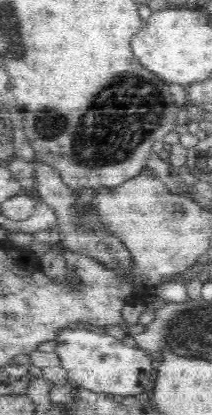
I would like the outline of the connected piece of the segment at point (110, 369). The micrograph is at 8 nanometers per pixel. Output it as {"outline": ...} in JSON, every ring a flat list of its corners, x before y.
{"outline":[[78,325,63,328,57,332,55,352,61,366,67,370,69,381,96,393,114,396,131,396,141,394,150,384,152,374,156,370,154,356,138,347,130,347,122,341,95,328,85,330]]}

